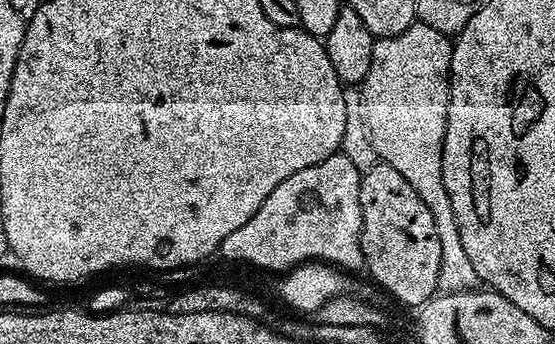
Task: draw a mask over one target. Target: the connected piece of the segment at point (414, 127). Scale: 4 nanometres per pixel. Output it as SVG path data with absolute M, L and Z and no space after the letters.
M417 20L397 36L375 39L372 64L361 83L365 124L369 128L369 140L373 140L376 159L401 172L401 176L412 186L413 192L421 196L425 208L429 208L433 224L437 224L437 240L441 240L441 272L437 272L437 280L439 290L444 294L469 292L478 290L481 286L477 272L473 272L469 256L465 256L465 248L462 247L461 236L457 232L457 220L453 217L453 204L449 204L449 192L445 192L445 180L441 176L441 156L451 99L449 79L452 45L452 39L448 35Z

